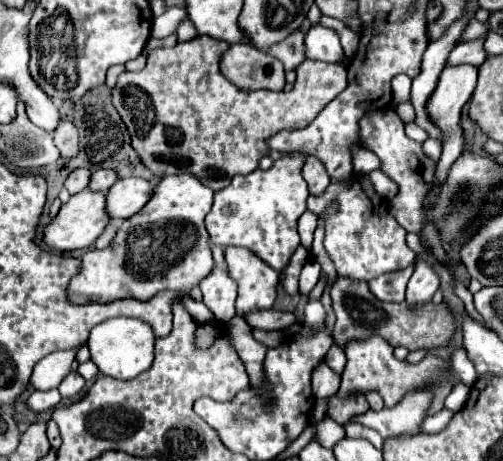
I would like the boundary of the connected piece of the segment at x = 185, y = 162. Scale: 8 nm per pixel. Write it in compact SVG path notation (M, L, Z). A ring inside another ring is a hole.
M197 36L189 42L177 42L173 48L151 50L145 70L125 72L119 76L119 82L113 88L113 104L127 124L133 148L155 176L163 178L169 174L191 172L209 188L221 190L231 182L233 176L249 174L251 170L259 168L259 160L271 152L267 140L273 134L279 130L299 130L309 126L311 118L317 118L317 114L347 88L347 74L341 64L305 60L297 68L297 80L291 92L247 92L229 82L219 70L221 56L227 48L229 42Z

